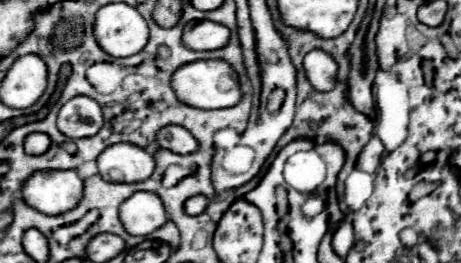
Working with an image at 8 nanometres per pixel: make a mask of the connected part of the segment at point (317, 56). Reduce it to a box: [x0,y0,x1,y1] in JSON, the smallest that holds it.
[304,49,338,91]

